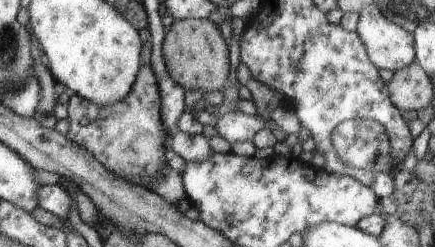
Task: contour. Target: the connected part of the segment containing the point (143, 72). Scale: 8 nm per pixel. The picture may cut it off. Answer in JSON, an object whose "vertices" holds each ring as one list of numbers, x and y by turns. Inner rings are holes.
{"vertices":[[143,65,139,69,131,92,117,104,95,106,72,93,70,98,66,137,72,143,87,149,110,173,131,184,145,186,162,175,171,156,168,145,171,133,163,122,160,88,151,65],[82,119,89,123,83,125]]}

